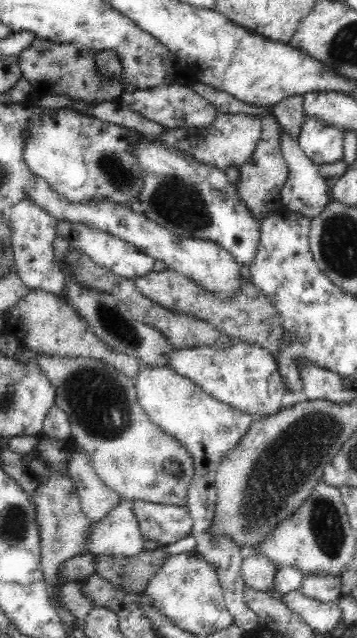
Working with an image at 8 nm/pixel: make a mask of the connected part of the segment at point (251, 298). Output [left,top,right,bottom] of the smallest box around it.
[133,270,284,359]

